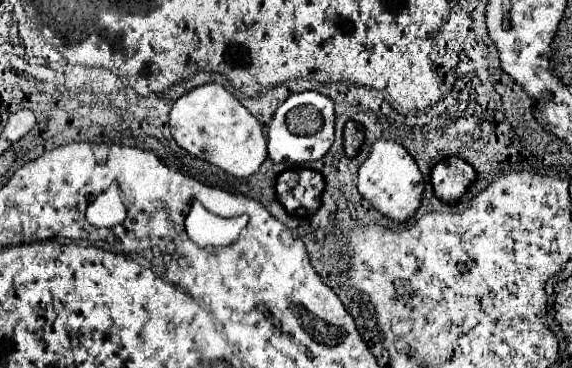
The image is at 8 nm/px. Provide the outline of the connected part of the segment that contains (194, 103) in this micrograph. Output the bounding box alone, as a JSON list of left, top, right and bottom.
[169,83,267,177]

